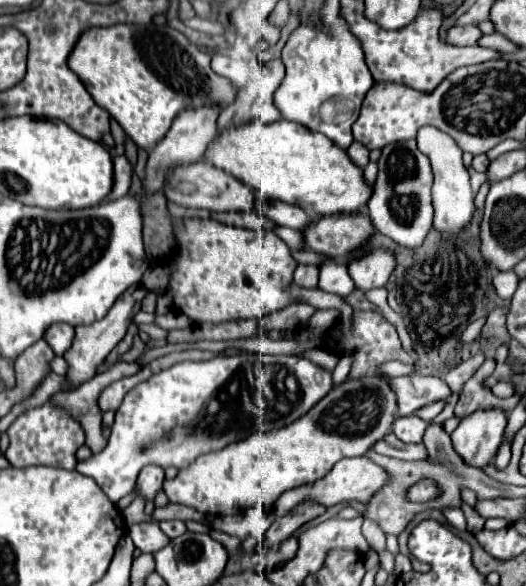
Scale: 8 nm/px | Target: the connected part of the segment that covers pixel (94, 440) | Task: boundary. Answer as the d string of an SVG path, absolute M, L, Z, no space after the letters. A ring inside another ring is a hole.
M137 361L133 363L115 363L107 373L95 375L93 379L89 379L87 383L83 383L81 387L69 391L69 393L55 393L51 397L53 403L65 407L67 411L71 411L83 425L85 433L87 433L87 441L89 441L89 449L93 453L103 451L103 447L107 445L107 437L101 431L101 411L97 407L97 397L99 393L113 381L127 377L127 373L137 373L141 369L141 365L137 365Z

